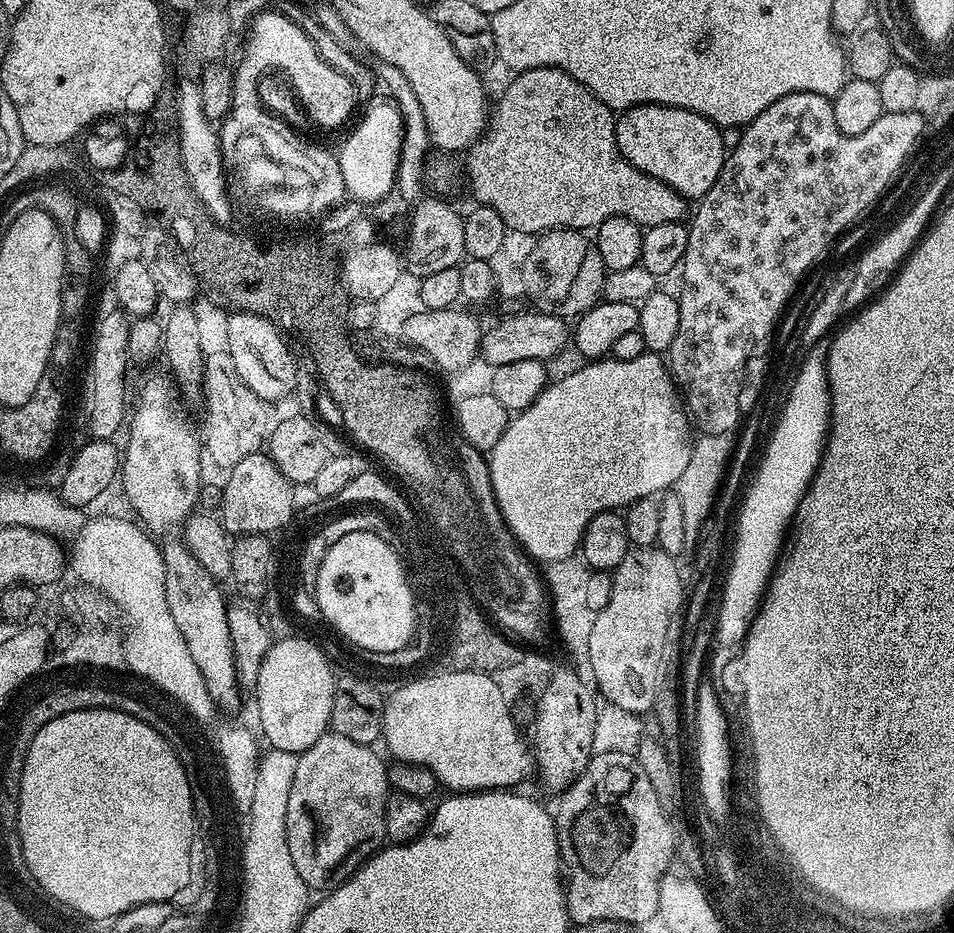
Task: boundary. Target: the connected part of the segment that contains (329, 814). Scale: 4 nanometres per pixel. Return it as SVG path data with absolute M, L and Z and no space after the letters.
M329 730L324 733L322 738L318 738L318 742L314 742L314 746L310 746L305 752L298 755L298 770L294 770L294 778L290 786L290 802L286 802L286 842L290 846L290 858L294 858L294 867L297 868L298 874L302 874L302 882L306 882L309 889L324 888L320 890L328 890L333 887L334 882L347 880L373 852L385 843L384 819L386 818L386 802L390 787L386 764L380 761L376 750L375 747L366 744L350 742L350 738L342 738L342 734Z

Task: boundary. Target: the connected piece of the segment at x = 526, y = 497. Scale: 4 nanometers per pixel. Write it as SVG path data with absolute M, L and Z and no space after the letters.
M645 351L643 356L629 360L614 360L601 358L591 362L584 362L577 372L564 376L561 380L553 379L545 388L544 393L537 398L529 408L515 413L509 419L502 438L498 438L487 457L489 476L492 479L493 494L496 495L500 515L503 516L509 531L515 536L520 547L533 561L551 562L564 560L577 555L580 542L584 538L584 531L588 523L598 514L613 510L627 509L636 500L647 500L655 497L655 492L663 493L675 485L676 480L686 470L686 462L690 462L690 454L694 443L693 429L690 427L690 416L682 403L682 397L673 381L672 373L665 361L655 352Z

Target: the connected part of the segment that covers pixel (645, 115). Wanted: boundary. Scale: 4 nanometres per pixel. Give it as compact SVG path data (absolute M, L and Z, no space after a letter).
M639 104L637 108L627 109L616 122L616 141L620 153L635 168L666 182L685 198L705 196L710 186L718 182L718 174L722 170L726 155L726 144L724 148L724 140L720 135L721 129L709 122L705 116L685 108L668 108L665 104Z

